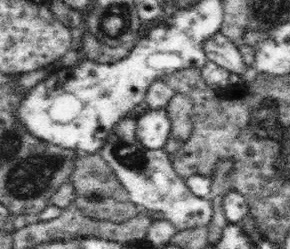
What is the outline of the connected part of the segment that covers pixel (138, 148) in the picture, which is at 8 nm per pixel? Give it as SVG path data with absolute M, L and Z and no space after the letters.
M138 113L126 115L106 136L106 145L98 154L114 171L118 181L127 191L130 201L147 211L162 211L164 220L179 231L194 227L207 227L213 217L213 205L207 198L194 196L182 176L177 175L168 159L167 151L147 149L136 136Z

